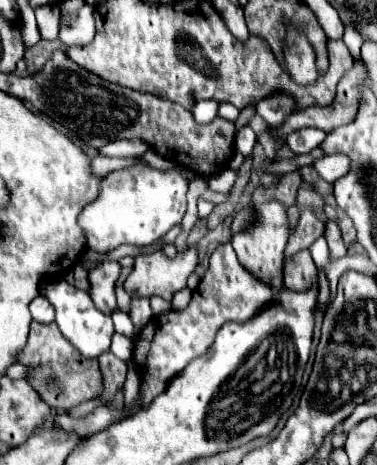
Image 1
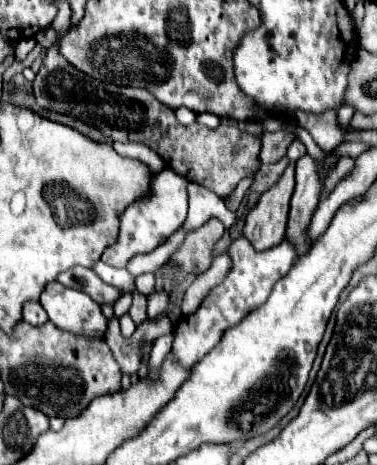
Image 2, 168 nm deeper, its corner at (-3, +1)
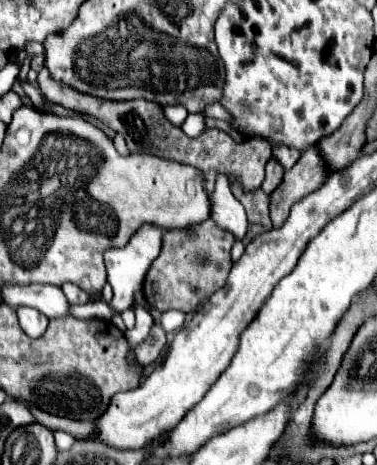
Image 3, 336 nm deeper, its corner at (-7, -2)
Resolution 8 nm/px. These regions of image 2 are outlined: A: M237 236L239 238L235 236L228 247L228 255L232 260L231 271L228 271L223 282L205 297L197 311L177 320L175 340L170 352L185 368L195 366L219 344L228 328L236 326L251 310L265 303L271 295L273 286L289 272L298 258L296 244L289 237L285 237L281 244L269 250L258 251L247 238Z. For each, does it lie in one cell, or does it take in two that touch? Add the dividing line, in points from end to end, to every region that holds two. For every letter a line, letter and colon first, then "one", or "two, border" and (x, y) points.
A: one

